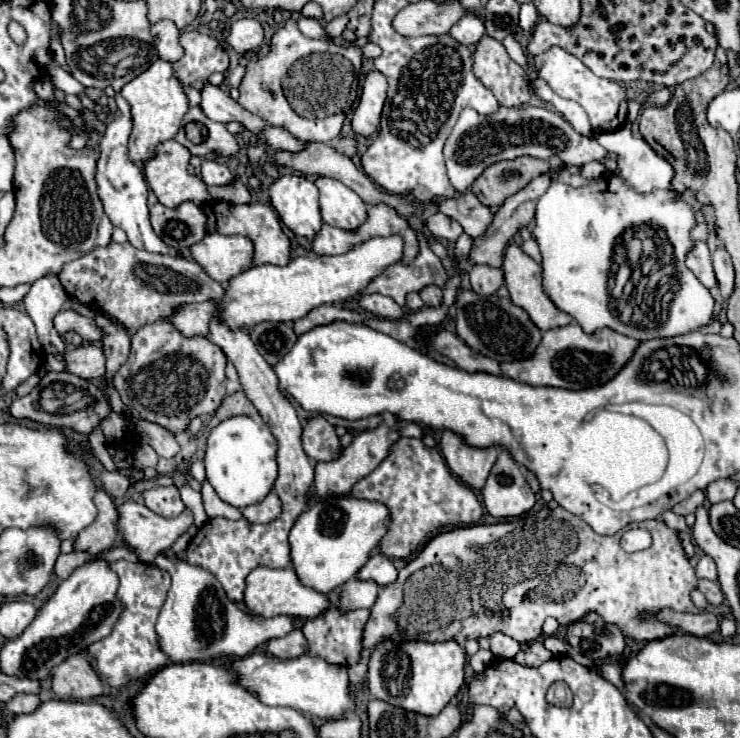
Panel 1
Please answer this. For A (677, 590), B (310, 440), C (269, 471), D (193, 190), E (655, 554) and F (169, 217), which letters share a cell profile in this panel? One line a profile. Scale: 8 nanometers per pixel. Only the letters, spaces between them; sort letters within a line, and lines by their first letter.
A E
B
C
D
F

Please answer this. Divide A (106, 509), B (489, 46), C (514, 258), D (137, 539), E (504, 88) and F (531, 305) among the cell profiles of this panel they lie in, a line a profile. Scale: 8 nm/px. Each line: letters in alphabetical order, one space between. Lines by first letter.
A
B E
C F
D

